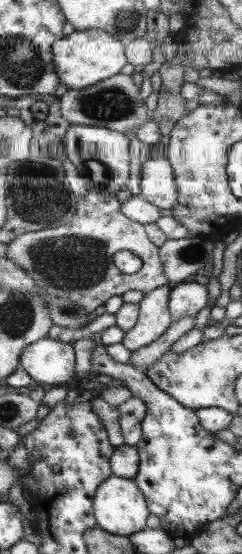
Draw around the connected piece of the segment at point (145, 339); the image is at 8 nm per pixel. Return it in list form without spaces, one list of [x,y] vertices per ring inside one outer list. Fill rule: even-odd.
[[[170,285],[159,286],[144,294],[138,306],[136,324],[120,341],[130,352],[153,343],[170,327]]]

